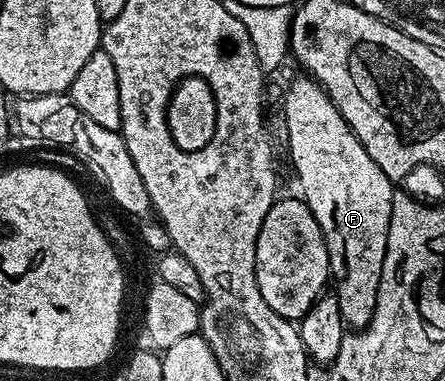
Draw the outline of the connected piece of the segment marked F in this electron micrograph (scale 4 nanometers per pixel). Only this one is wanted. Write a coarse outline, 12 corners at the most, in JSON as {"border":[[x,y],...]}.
{"border":[[308,75],[289,157],[327,243],[341,317],[379,295],[394,182]]}

